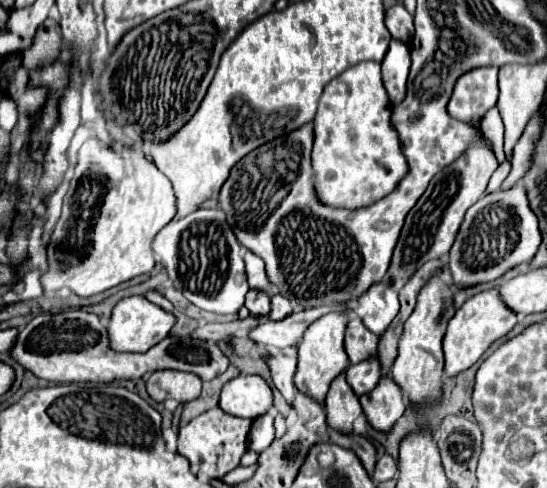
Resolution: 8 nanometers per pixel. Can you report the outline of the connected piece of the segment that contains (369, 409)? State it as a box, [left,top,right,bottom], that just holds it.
[360,375,406,431]

